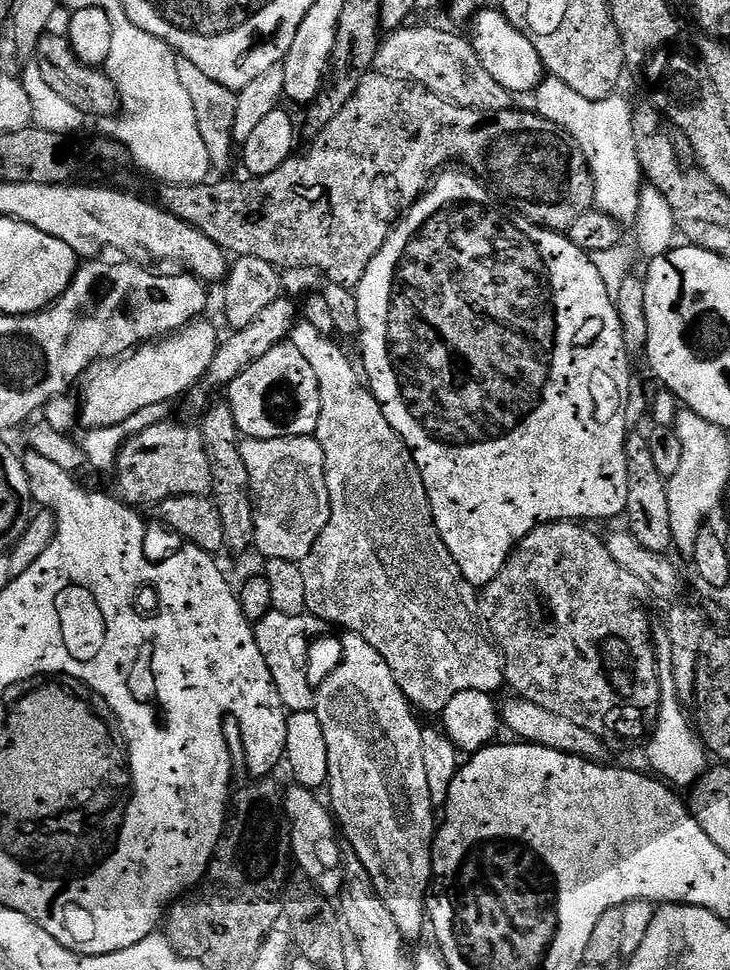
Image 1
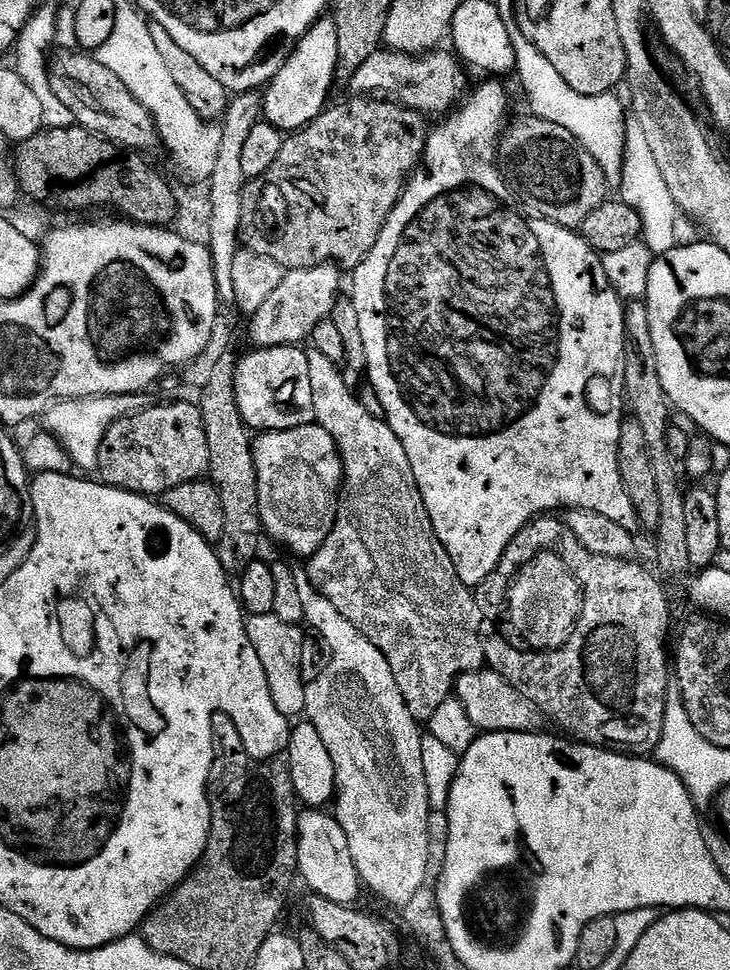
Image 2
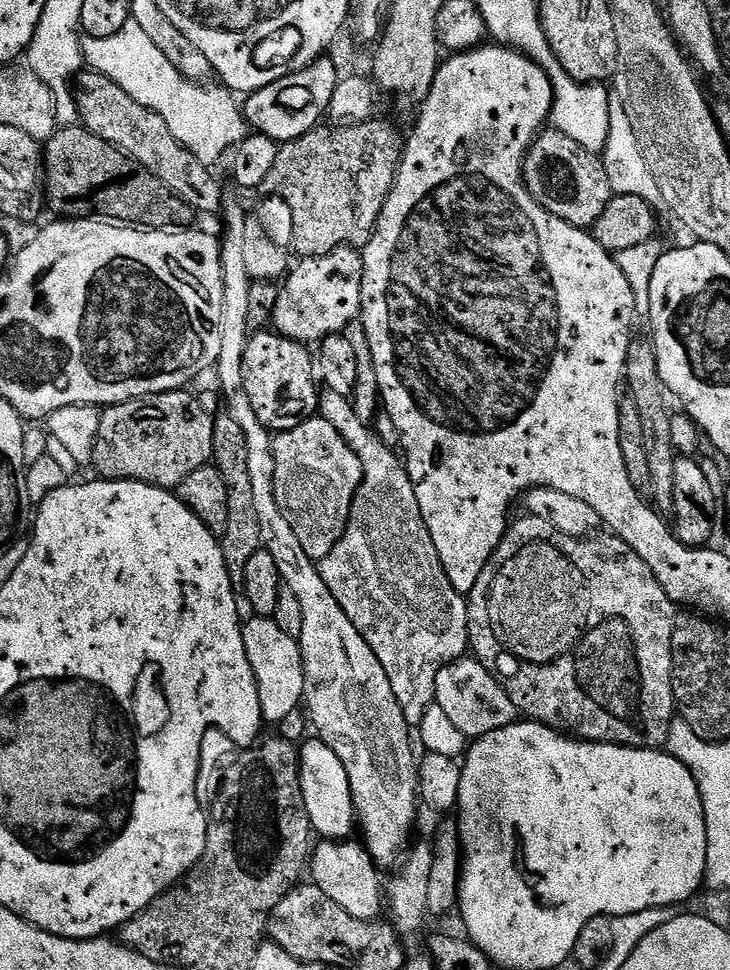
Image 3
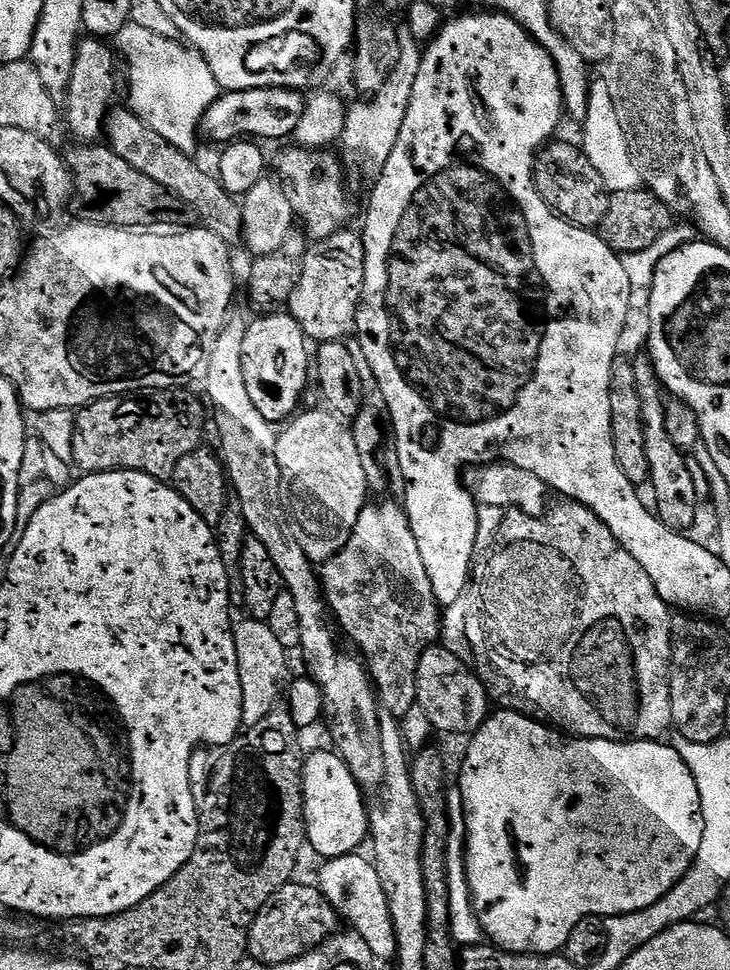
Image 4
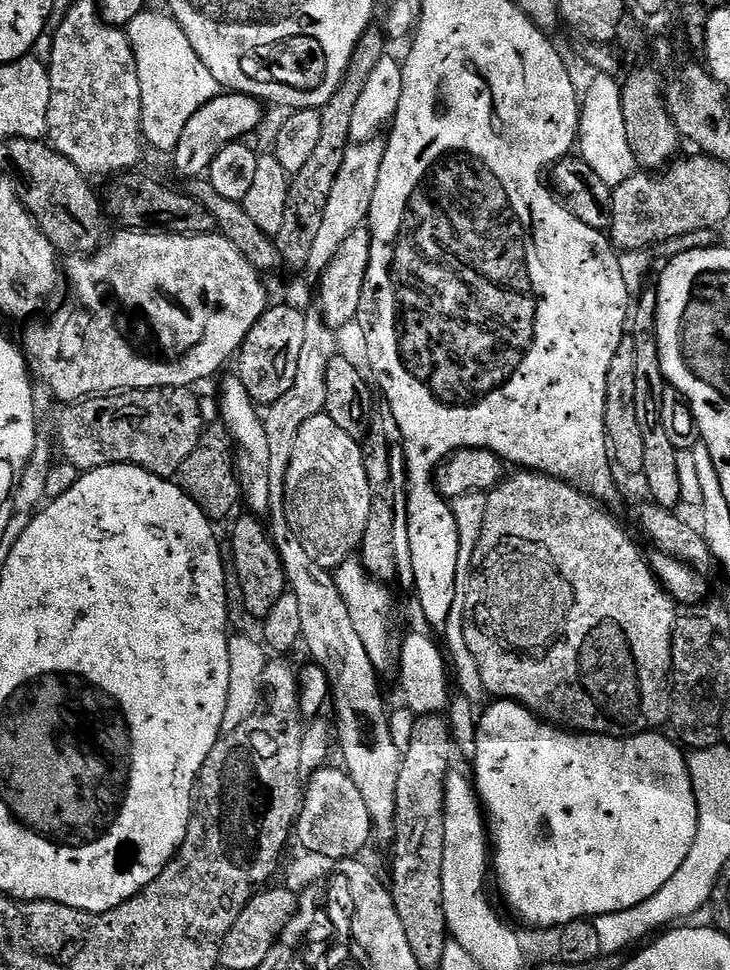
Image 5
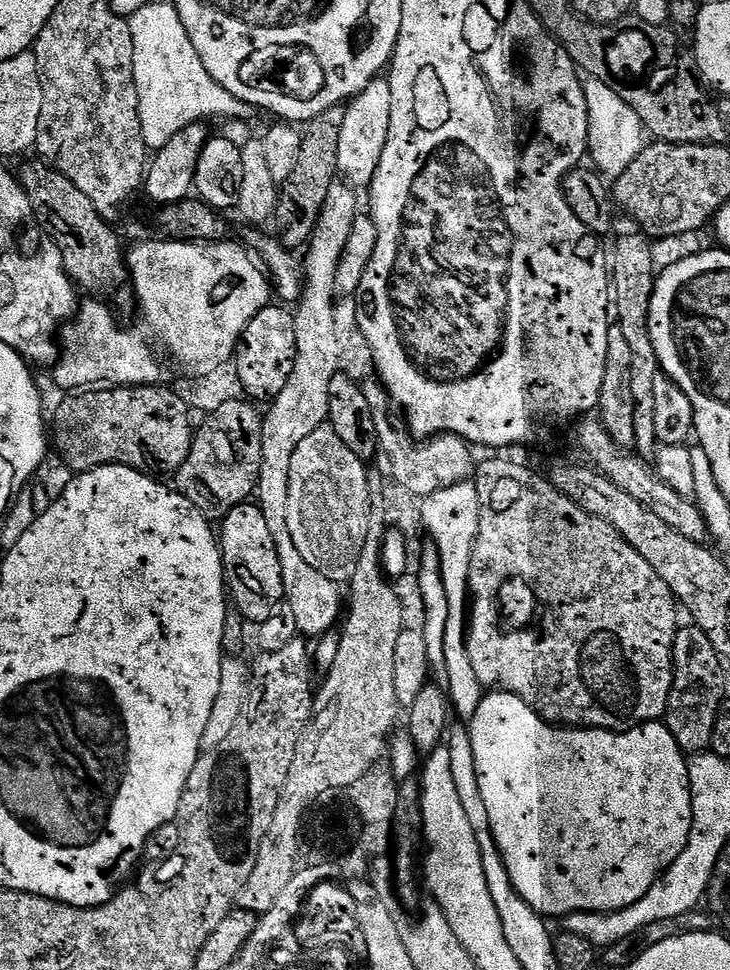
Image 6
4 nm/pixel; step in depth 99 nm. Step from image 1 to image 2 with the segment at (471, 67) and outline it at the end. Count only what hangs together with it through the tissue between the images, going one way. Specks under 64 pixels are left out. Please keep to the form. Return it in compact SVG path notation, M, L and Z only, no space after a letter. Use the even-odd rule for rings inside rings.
M381 50L370 54L358 74L350 81L355 95L360 98L387 98L418 113L440 112L448 114L465 99L469 91L468 76L460 57L451 51L433 50L423 54Z

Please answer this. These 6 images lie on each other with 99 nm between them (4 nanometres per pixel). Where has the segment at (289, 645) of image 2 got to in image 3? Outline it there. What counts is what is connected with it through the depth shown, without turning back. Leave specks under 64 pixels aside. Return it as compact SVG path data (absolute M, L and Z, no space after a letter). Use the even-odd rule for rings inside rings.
M253 615L252 620L245 619L244 649L250 664L250 670L256 679L259 692L260 715L263 723L280 724L295 708L301 707L304 698L304 663L297 637L286 634L275 619Z

